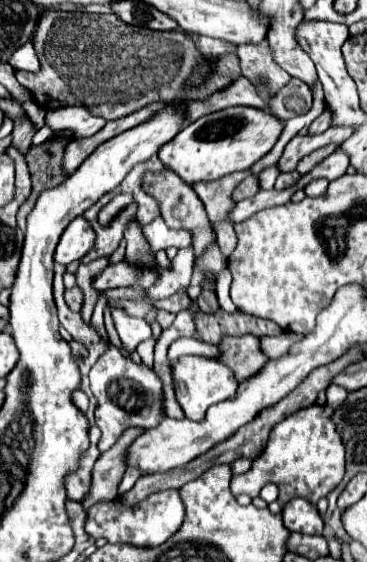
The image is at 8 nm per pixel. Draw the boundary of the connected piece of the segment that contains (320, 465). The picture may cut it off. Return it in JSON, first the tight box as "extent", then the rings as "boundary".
{"extent":[231,405,345,505],"boundary":[[[309,405],[273,425],[269,441],[263,453],[253,461],[251,469],[231,479],[231,493],[257,497],[265,483],[275,483],[279,487],[279,503],[303,497],[317,505],[319,499],[327,497],[327,493],[341,483],[345,473],[345,447],[343,439],[335,431],[335,425],[331,423],[331,413],[333,407],[329,405]]]}

